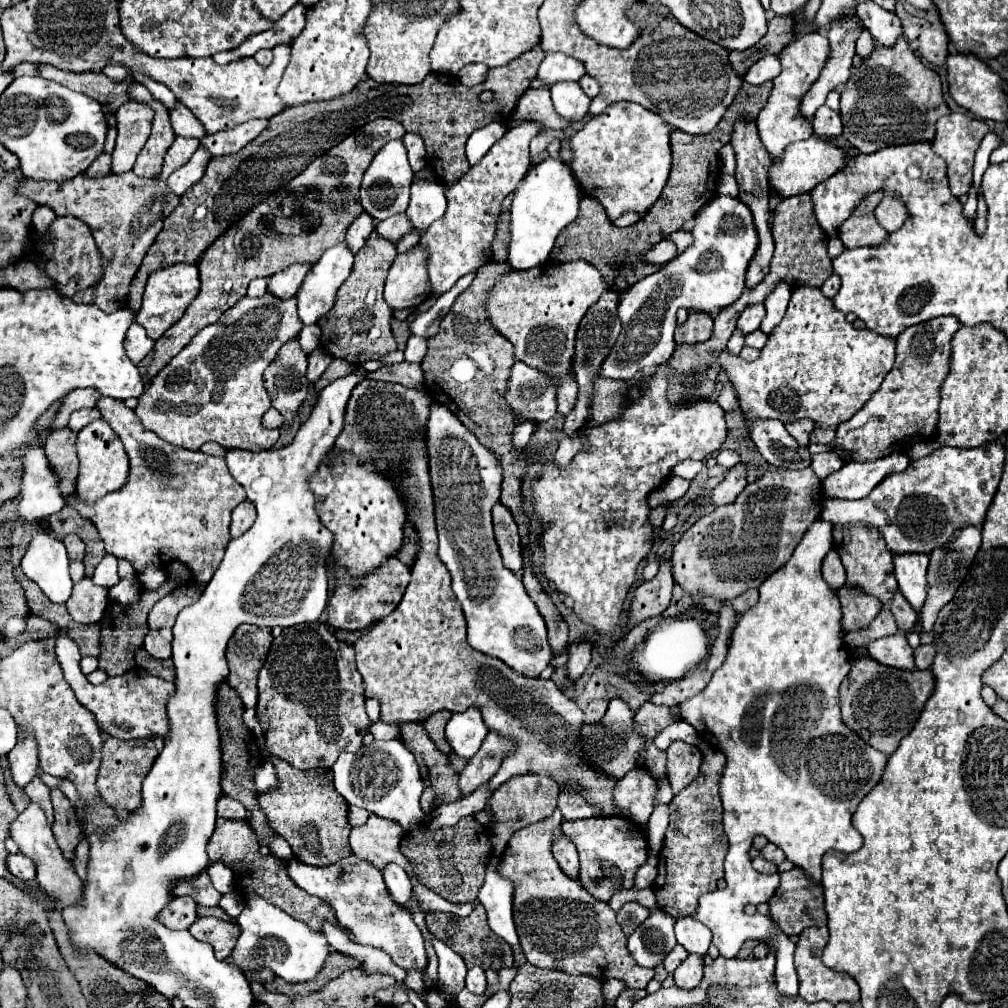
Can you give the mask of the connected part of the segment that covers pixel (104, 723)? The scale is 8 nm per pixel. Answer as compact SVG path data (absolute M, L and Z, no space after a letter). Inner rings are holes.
M64 634L56 638L56 658L58 658L64 678L70 684L70 688L74 690L78 702L96 716L96 722L110 736L116 736L120 740L138 740L138 738L154 738L154 736L166 738L168 736L170 722L168 722L168 714L166 714L166 702L176 690L176 686L172 682L152 676L142 668L132 668L124 676L108 678L100 686L94 686L88 682L88 678L82 674L82 670L78 666L82 656L78 652L76 642Z

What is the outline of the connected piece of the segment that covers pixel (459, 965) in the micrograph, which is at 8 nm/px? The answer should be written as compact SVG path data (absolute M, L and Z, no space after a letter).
M431 934L431 942L436 954L438 954L438 986L448 992L448 994L458 994L464 988L464 978L466 978L466 964L464 960L452 952L448 946L444 946L444 942L440 942L438 938Z

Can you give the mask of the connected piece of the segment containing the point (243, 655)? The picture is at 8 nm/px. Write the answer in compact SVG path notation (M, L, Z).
M240 624L234 636L228 640L226 660L230 674L226 682L238 692L246 708L256 708L258 700L256 678L270 650L270 644L272 644L270 628L260 628L254 624Z

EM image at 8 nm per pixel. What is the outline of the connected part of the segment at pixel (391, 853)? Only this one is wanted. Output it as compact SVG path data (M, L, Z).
M370 816L366 824L352 828L350 832L350 848L360 858L372 862L378 870L382 870L388 863L400 864L406 872L414 872L408 858L400 852L400 840L404 832L388 818Z

